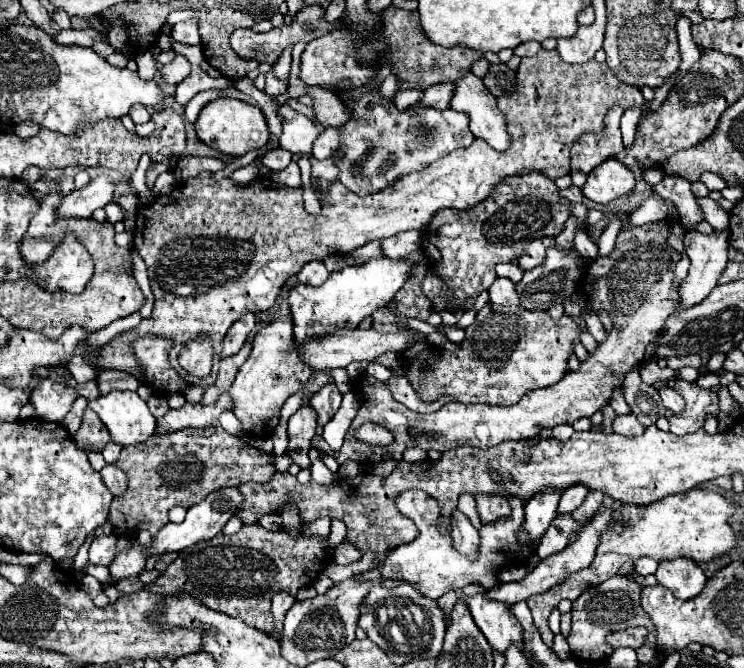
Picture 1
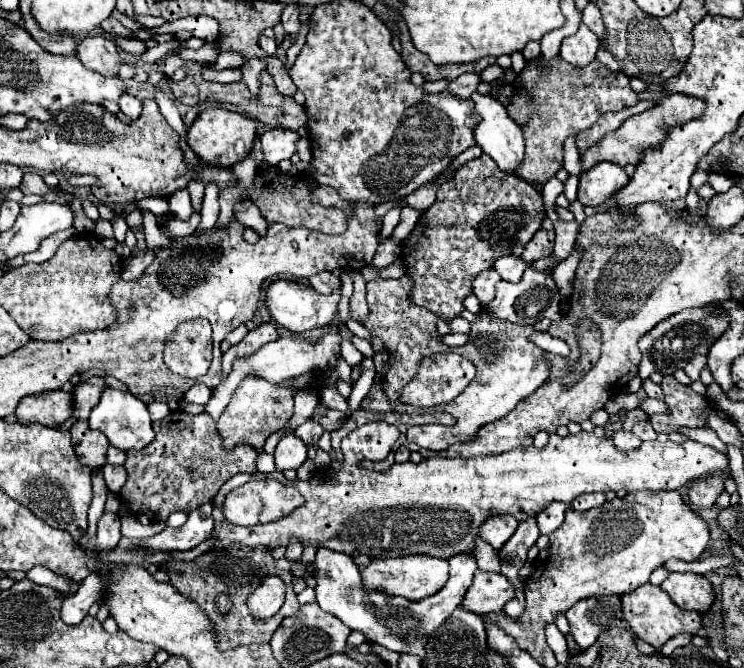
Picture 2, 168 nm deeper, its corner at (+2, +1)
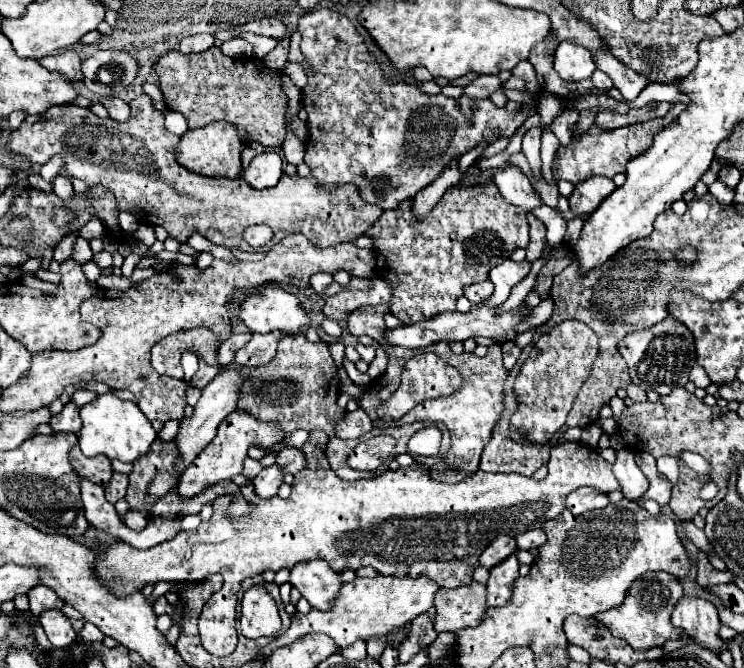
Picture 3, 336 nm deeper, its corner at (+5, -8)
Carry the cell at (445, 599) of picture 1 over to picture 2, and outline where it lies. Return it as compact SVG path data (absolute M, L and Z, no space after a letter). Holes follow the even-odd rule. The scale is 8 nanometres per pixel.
M476 538L476 560L478 560L478 568L484 572L500 572L500 556L498 552L488 546L488 542L484 542L484 538Z

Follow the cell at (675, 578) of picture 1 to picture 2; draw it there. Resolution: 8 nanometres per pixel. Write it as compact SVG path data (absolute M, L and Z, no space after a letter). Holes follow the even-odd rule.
M670 572L660 584L664 592L684 610L706 612L714 602L714 590L706 576L694 572Z

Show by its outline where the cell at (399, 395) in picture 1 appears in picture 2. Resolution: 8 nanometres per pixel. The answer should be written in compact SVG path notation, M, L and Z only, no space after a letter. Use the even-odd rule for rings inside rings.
M376 382L372 386L372 390L368 392L368 396L364 398L362 406L366 410L374 410L374 412L392 412L392 402L388 402L388 396L384 394L384 382Z

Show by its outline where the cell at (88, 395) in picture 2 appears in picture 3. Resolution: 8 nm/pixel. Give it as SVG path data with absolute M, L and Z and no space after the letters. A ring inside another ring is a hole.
M69 401L65 405L65 409L57 415L57 417L51 417L49 425L53 427L53 431L57 433L77 433L81 429L81 417L79 417L79 407Z

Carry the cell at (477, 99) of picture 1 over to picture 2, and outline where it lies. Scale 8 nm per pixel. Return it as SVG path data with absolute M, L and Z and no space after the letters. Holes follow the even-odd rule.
M476 92L470 98L474 102L476 114L480 116L480 122L474 128L476 144L484 154L496 160L502 170L512 172L524 158L524 138L520 126L492 96Z

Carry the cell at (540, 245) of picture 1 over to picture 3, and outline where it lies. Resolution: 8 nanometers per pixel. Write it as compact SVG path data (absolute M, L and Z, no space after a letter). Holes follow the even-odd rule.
M529 213L527 219L529 219L529 247L525 247L525 251L527 261L535 261L541 257L545 245L545 225L533 213Z

